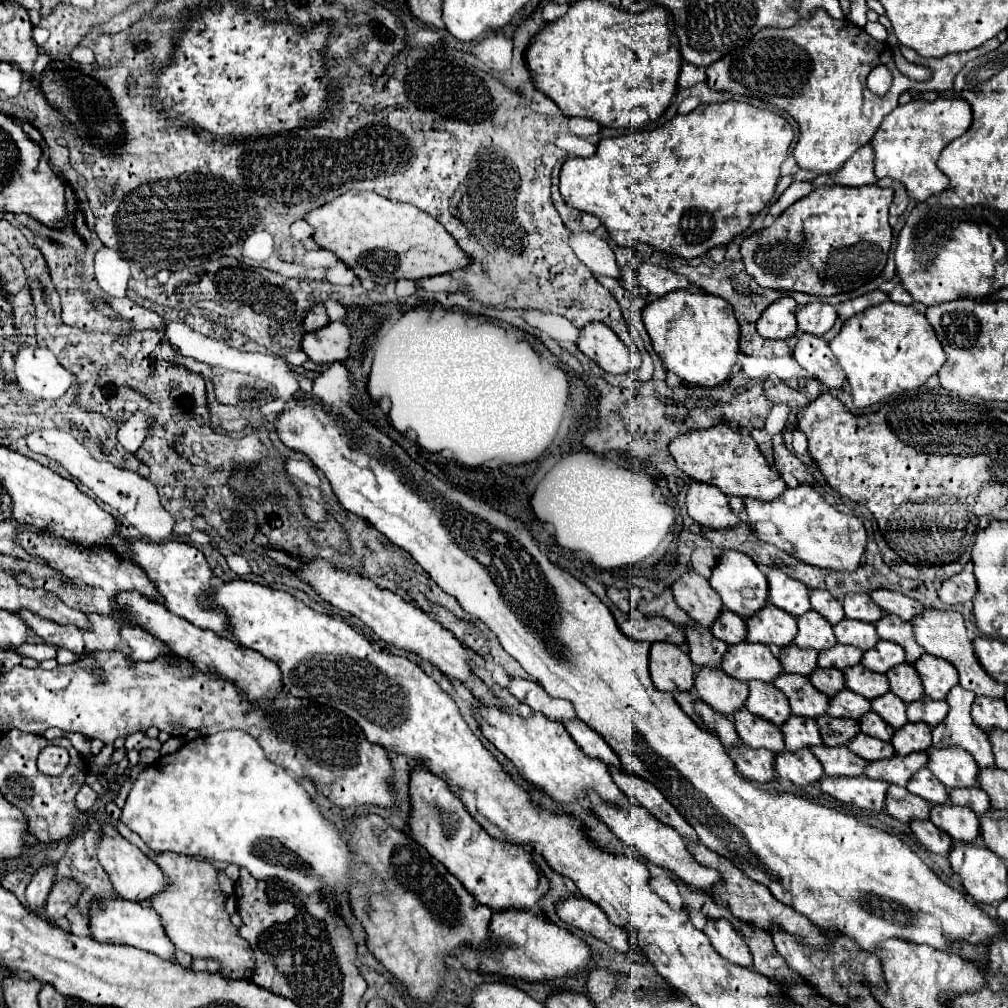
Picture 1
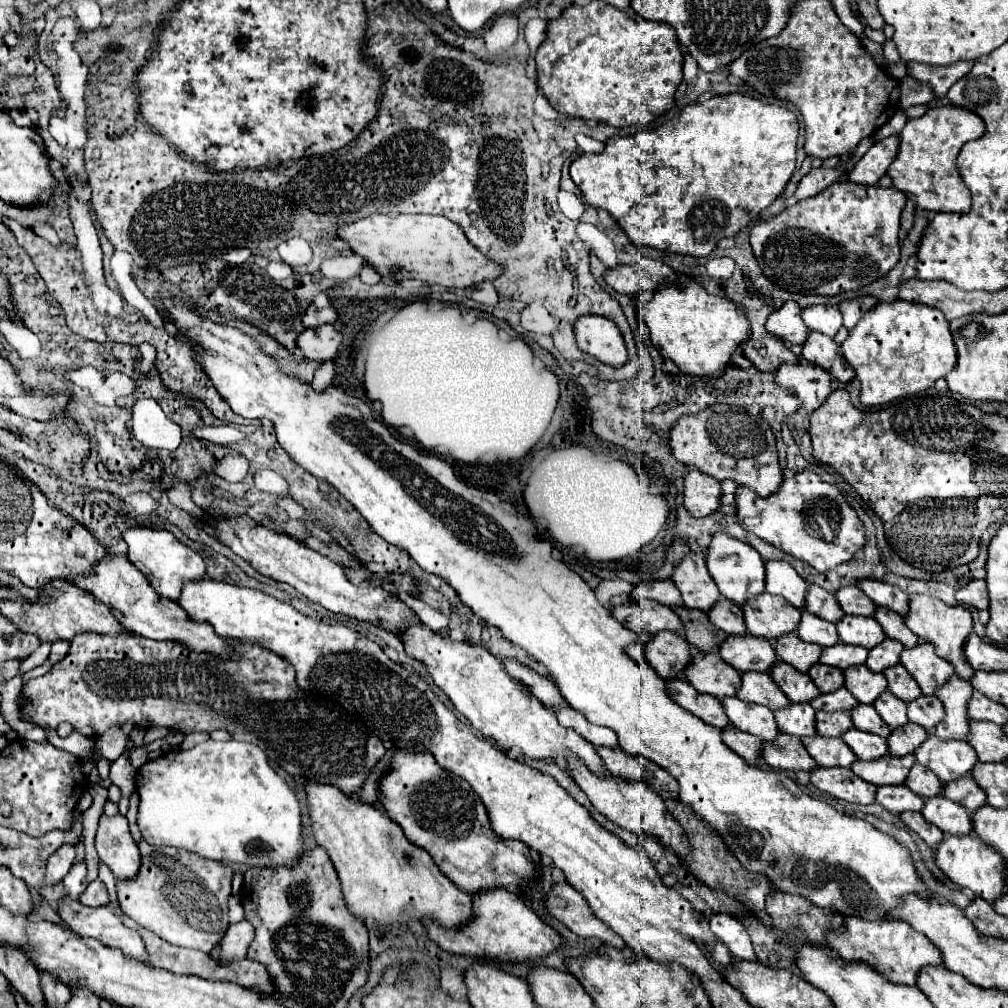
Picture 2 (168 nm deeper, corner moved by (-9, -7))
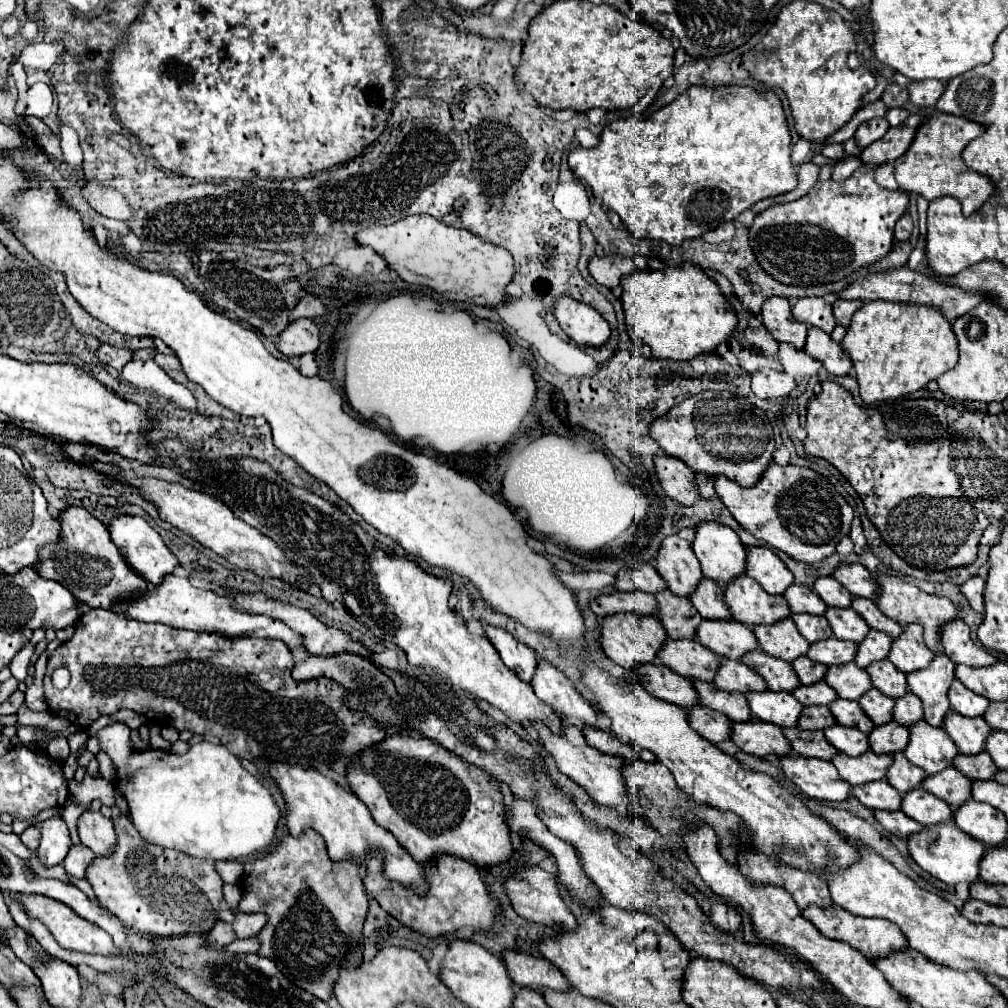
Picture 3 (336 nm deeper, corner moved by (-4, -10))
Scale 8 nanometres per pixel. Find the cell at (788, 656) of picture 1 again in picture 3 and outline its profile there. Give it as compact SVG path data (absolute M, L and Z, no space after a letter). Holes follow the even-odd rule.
M792 618L788 620L780 620L780 624L756 624L756 628L752 628L758 640L758 646L774 656L774 658L782 658L786 662L794 662L796 658L804 656L810 648L810 642L804 640L804 636L800 636L796 624L792 622Z

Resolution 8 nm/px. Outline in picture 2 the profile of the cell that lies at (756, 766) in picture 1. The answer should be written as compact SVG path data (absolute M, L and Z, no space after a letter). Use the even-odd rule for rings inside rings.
M729 725L727 729L723 729L723 741L729 749L733 749L741 759L745 759L749 765L757 765L761 755L763 755L763 741L739 731L737 727Z

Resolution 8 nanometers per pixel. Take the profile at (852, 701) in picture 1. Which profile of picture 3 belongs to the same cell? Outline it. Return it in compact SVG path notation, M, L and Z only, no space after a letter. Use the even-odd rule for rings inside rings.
M816 682L816 684L800 684L800 688L792 690L792 696L796 700L800 700L800 704L804 706L828 706L832 700L836 700L836 692L832 692L832 688L826 682Z

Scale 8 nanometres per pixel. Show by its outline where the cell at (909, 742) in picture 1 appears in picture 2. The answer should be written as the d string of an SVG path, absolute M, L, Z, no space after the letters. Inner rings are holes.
M907 723L903 725L901 729L893 731L887 739L889 743L889 753L893 757L905 757L909 753L913 753L915 749L919 749L919 745L923 745L923 741L927 739L927 731L921 729L919 725L913 725L913 723Z

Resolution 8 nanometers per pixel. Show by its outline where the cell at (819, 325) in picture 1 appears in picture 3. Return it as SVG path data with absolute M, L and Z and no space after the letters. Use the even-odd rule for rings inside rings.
M800 298L792 306L792 314L796 320L800 320L808 326L822 328L828 334L836 326L834 314L832 314L832 304L826 298Z

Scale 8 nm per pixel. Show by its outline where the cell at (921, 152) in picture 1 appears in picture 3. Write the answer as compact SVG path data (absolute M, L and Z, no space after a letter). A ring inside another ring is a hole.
M940 114L928 118L920 130L908 152L896 160L896 182L902 190L922 194L926 200L934 200L940 196L954 196L962 204L962 214L970 216L994 194L994 184L988 176L970 170L962 160L962 150L974 138L984 134L984 126L966 118L958 118L952 114Z

